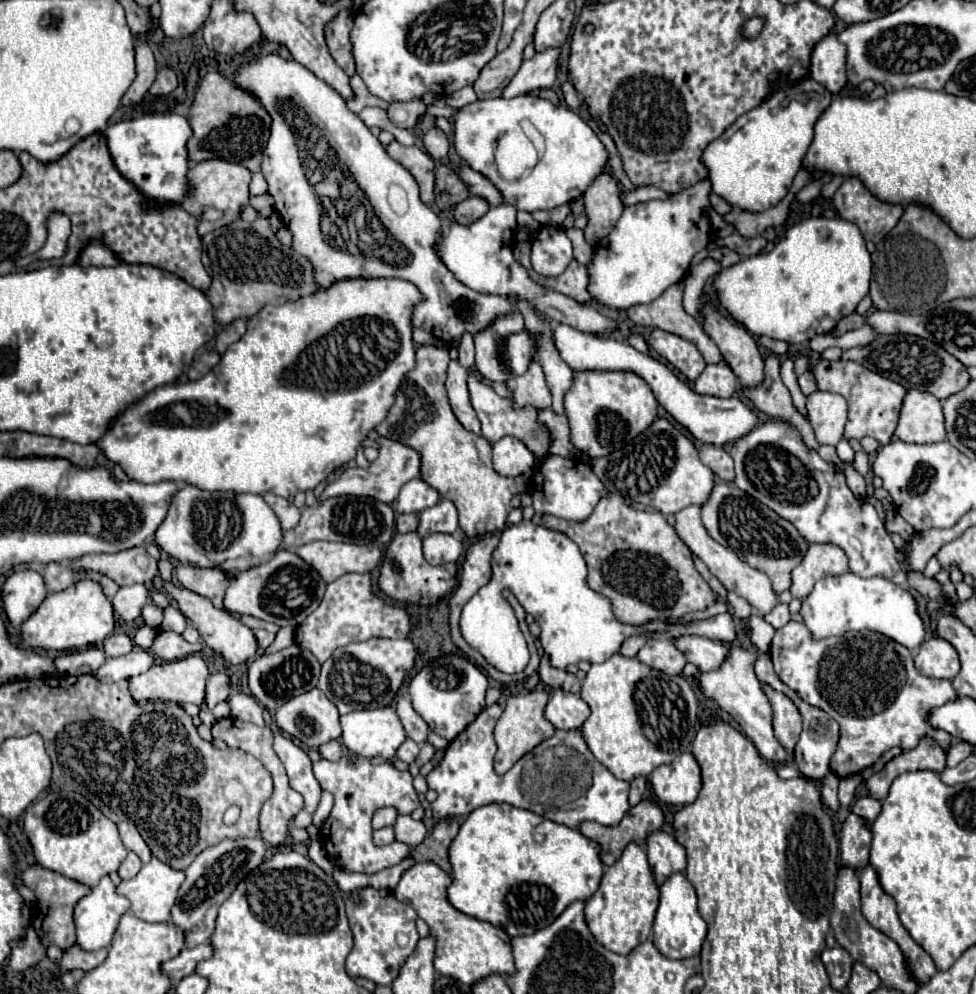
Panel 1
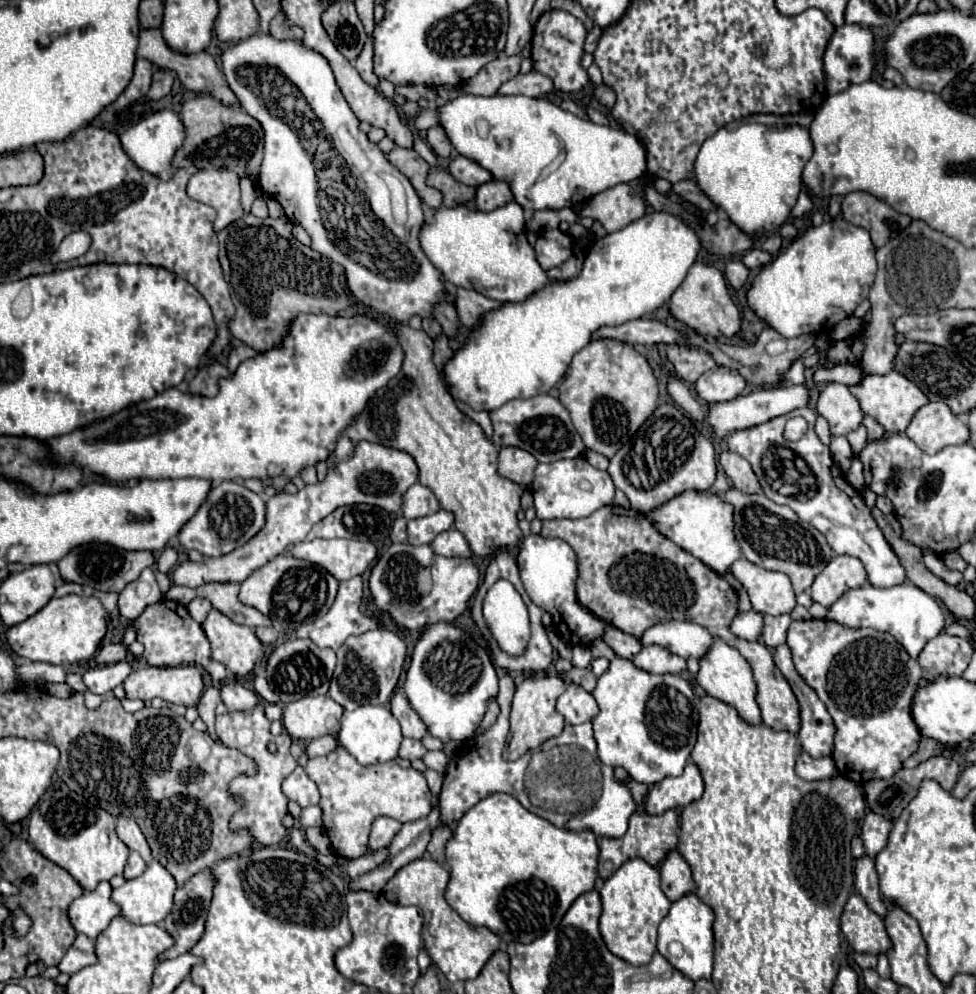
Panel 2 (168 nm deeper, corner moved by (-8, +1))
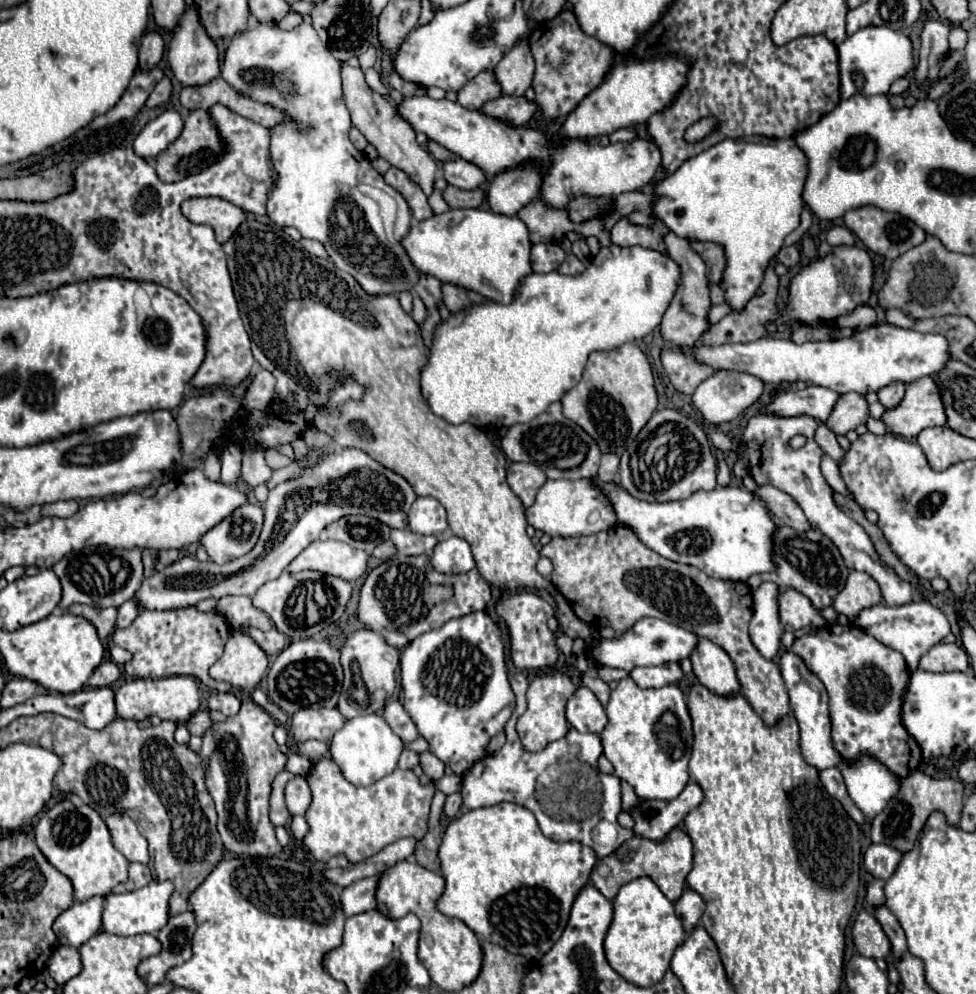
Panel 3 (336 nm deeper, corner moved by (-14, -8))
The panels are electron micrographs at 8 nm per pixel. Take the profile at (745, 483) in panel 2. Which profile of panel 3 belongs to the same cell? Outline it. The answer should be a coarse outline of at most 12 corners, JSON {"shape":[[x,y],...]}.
{"shape":[[758,487],[756,495],[782,525],[812,529],[804,511],[788,493]]}

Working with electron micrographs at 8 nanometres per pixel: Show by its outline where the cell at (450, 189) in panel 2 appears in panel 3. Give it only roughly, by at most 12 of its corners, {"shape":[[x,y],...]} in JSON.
{"shape":[[448,185],[442,197],[452,209],[480,207],[484,191]]}

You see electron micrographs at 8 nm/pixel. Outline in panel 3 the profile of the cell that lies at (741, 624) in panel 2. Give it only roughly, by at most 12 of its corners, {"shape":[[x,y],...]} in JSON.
{"shape":[[776,583],[754,591],[750,639],[764,659],[774,659],[784,633]]}

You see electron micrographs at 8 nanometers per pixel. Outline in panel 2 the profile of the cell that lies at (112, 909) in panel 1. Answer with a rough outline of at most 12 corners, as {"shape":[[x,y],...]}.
{"shape":[[110,882],[70,904],[76,932],[92,940],[120,914]]}

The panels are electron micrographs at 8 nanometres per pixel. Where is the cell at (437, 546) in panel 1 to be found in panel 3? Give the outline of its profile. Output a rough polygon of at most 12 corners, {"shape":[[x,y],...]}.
{"shape":[[456,535],[438,541],[432,567],[444,575],[474,567],[470,545]]}

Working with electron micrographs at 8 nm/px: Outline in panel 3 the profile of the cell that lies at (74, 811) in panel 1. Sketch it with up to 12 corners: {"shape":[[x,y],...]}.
{"shape":[[78,797],[48,809],[36,843],[74,899],[128,879],[100,815]]}

